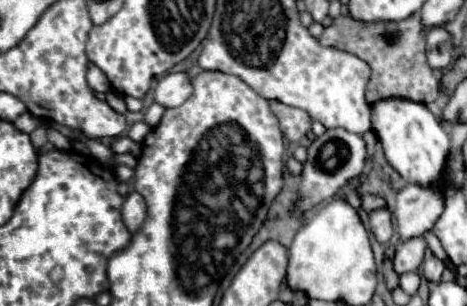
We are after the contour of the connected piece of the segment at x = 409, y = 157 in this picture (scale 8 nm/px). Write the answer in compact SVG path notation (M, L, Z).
M403 98L381 100L371 108L371 122L379 142L383 144L387 162L407 182L417 182L417 184L439 182L449 154L449 138L441 128L439 118L431 114L425 104L417 104Z

